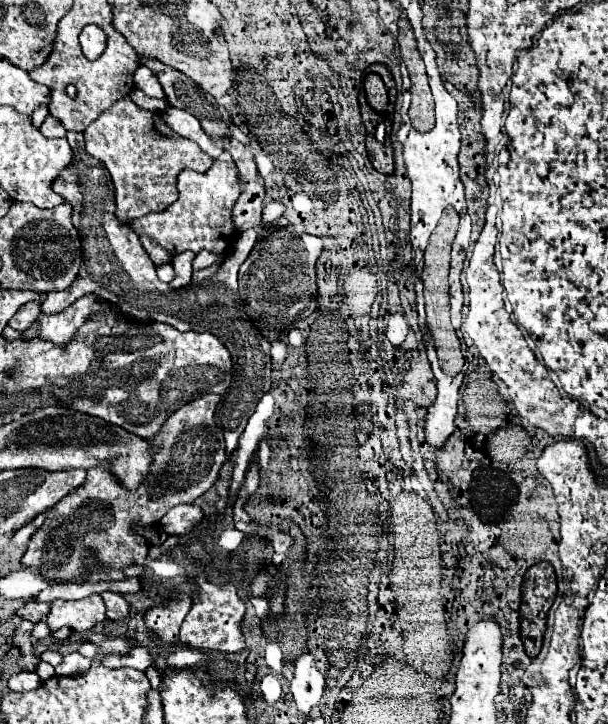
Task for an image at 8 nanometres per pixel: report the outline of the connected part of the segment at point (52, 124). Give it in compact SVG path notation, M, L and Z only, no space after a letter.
M49 115L49 117L43 121L43 125L41 125L41 133L43 133L45 137L67 137L65 127L63 127L61 121L55 119L53 115Z

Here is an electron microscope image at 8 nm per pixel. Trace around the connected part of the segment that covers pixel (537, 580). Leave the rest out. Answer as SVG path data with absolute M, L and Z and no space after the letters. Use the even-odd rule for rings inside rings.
M541 561L527 569L523 577L523 595L521 595L521 639L525 651L531 657L537 657L543 643L545 619L541 613L547 613L557 595L557 581L551 563Z

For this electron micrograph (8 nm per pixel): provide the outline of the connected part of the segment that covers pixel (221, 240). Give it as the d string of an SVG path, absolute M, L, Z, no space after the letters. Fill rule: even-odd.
M215 161L207 173L183 171L179 175L179 199L157 215L145 215L137 219L131 227L137 235L153 237L161 247L165 247L171 255L179 255L183 251L199 253L203 249L213 253L229 253L237 233L233 231L231 207L241 193L241 181L237 179L237 167L233 161Z

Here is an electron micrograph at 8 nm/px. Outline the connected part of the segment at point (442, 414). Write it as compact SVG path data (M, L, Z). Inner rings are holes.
M435 399L431 407L427 407L425 415L425 443L443 449L451 433L455 431L455 415L457 415L459 399Z

